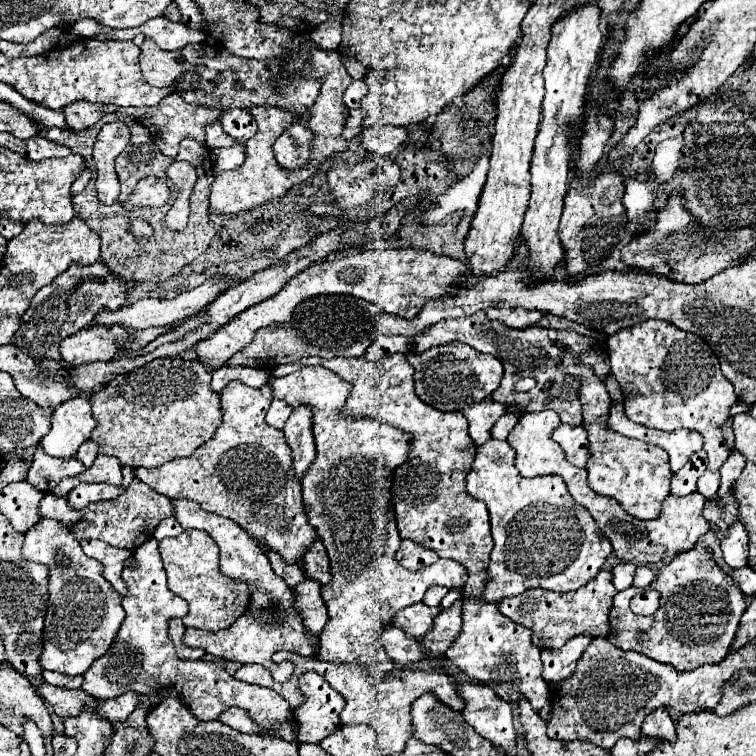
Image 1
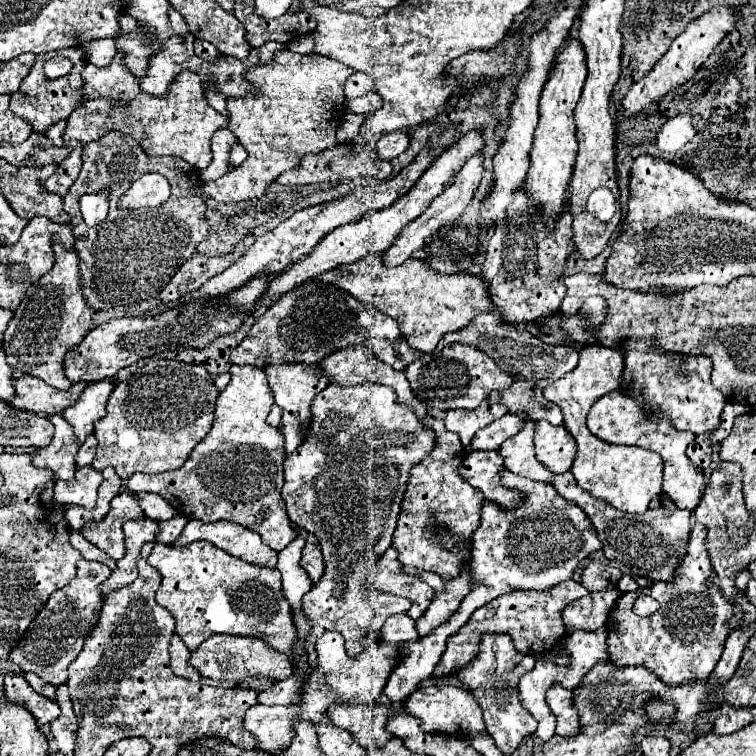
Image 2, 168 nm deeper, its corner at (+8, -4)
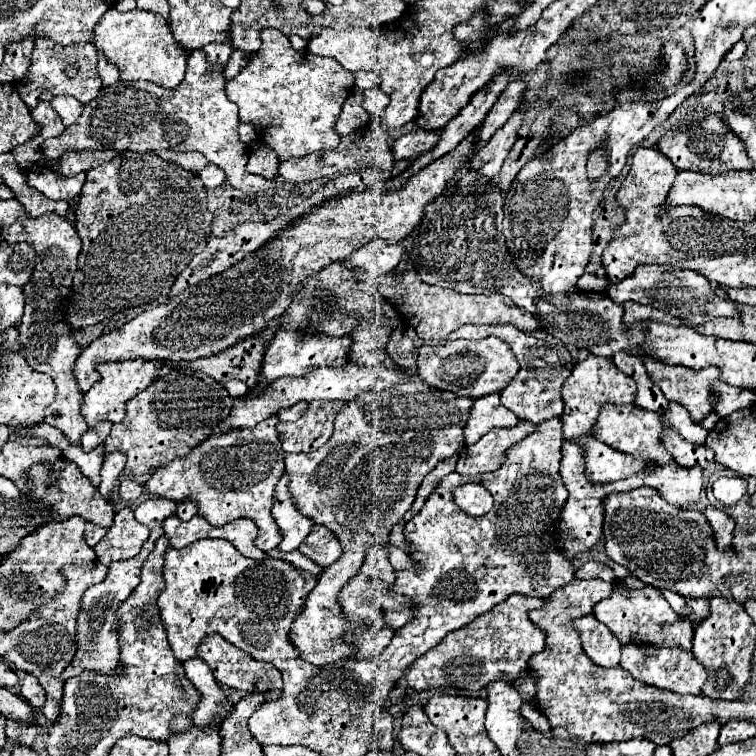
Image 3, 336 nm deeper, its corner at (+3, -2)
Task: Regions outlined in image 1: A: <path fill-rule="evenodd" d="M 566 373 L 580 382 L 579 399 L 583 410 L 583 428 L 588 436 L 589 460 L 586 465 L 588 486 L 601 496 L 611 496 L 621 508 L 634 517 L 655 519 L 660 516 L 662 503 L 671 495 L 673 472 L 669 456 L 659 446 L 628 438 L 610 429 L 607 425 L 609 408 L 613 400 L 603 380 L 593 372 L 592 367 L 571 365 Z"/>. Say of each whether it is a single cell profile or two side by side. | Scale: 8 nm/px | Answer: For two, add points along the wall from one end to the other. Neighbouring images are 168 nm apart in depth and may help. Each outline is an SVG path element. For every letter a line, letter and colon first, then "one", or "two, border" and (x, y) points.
A: one

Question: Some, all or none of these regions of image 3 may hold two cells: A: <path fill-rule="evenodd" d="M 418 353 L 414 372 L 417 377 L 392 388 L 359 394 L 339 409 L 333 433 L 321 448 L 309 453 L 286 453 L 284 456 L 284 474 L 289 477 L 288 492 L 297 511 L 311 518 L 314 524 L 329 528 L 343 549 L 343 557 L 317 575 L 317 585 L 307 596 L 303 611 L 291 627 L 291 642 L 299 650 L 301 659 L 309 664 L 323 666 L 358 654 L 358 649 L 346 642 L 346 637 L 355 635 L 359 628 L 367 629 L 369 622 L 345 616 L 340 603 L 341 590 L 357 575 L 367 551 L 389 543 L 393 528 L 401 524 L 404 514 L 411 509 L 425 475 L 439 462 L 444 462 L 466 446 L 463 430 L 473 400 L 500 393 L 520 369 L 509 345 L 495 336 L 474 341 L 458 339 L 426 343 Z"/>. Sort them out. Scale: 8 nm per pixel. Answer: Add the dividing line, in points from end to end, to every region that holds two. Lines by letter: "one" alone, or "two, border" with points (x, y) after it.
A: two, border (416, 377), (419, 377), (433, 388), (443, 389), (458, 397), (464, 396), (473, 399)

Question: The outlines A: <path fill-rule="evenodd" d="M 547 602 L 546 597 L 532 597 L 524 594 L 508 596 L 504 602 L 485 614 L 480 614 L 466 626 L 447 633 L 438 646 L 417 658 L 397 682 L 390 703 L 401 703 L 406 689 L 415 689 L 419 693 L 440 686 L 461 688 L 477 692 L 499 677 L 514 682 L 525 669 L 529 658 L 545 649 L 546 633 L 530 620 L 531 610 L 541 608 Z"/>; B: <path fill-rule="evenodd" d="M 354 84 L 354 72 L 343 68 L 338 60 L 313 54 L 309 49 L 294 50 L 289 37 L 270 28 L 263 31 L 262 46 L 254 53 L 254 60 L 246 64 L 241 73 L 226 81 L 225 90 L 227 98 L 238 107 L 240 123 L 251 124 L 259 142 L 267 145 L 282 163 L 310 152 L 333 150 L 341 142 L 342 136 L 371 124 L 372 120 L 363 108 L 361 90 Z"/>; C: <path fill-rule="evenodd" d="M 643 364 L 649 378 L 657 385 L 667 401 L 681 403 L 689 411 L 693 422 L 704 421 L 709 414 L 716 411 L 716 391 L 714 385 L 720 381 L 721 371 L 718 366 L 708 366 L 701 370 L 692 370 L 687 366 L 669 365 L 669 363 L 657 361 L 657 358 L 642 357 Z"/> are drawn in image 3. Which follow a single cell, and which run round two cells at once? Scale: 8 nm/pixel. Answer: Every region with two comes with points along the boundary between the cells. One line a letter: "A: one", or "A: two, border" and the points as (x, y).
A: one
B: two, border (353, 86), (342, 103), (335, 122), (336, 131), (341, 136)
C: one

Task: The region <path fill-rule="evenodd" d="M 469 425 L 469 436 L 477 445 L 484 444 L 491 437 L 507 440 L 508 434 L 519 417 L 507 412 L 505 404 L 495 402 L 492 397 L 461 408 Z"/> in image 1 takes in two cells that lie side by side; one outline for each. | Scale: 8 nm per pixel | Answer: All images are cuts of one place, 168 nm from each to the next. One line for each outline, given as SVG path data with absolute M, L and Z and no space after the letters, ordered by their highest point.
M489 397L481 400L481 402L463 406L461 412L468 422L470 438L479 445L491 438L491 430L494 424L504 413L507 413L507 407Z
M510 412L504 413L500 419L494 424L491 430L491 437L496 438L496 440L507 440L508 434L516 423L518 423L519 417Z

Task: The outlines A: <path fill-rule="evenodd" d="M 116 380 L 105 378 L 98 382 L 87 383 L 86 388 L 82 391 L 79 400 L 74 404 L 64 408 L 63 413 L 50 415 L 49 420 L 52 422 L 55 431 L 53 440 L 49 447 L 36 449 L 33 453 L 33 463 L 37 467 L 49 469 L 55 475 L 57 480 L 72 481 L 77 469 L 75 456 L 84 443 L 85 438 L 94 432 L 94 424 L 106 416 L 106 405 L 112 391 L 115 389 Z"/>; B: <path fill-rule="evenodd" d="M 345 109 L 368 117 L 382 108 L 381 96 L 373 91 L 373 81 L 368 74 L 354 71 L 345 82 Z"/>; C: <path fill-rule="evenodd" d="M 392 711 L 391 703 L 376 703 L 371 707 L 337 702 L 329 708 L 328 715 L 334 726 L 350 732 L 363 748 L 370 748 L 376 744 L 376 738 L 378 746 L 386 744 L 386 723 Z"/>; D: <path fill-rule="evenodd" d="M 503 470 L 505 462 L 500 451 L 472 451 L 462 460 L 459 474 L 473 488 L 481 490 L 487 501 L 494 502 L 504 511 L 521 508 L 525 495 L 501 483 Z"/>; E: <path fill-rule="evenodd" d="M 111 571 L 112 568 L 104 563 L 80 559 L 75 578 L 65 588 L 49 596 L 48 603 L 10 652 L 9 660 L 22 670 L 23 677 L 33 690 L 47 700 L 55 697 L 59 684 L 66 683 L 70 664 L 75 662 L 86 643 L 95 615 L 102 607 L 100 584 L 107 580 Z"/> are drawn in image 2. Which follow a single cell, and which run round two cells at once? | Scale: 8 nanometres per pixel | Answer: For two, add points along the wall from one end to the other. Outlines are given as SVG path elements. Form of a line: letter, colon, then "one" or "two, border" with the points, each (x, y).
A: two, border (63, 413), (63, 417), (71, 425), (75, 438), (80, 443)
B: two, border (372, 89), (370, 88), (358, 97), (345, 99)
C: one
D: one
E: two, border (23, 673), (33, 672), (44, 682), (57, 686)

